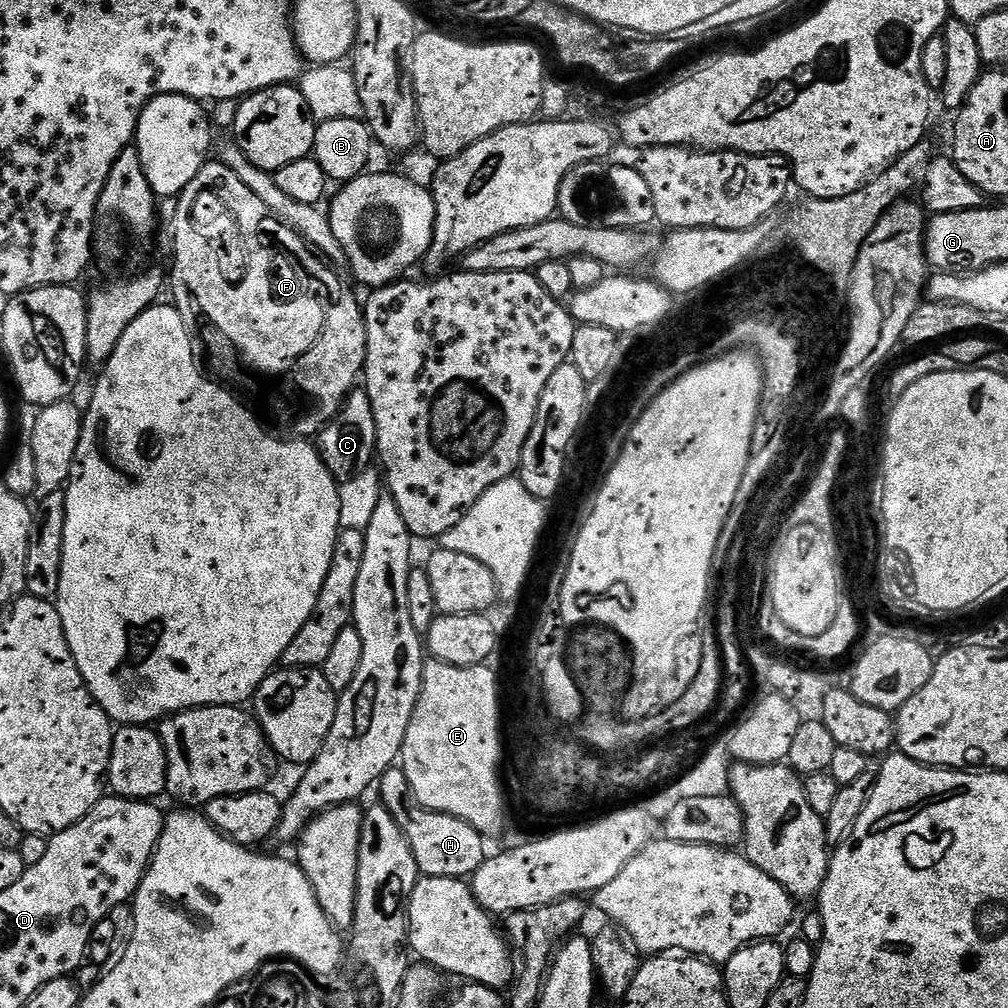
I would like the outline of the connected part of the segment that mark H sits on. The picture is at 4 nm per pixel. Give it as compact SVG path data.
M399 766L389 768L388 773L378 782L380 788L379 803L398 822L404 832L404 837L410 842L410 850L416 859L416 865L424 876L438 878L471 877L473 872L482 866L486 858L484 852L485 837L480 835L474 826L462 822L453 816L443 816L440 812L431 812L429 808L422 808L410 799L408 780L404 777L404 769Z

